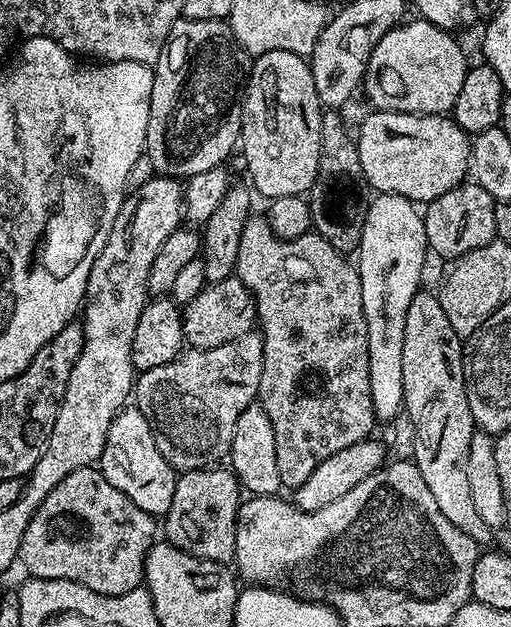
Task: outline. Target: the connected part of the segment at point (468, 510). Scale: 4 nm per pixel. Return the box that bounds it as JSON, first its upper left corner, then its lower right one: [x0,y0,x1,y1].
[403,291,494,547]

